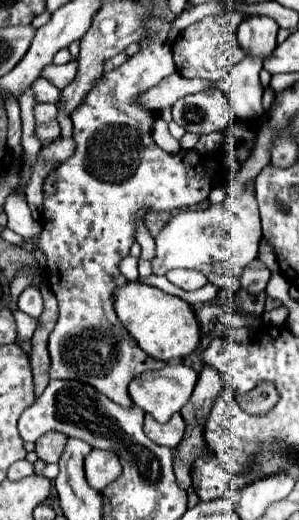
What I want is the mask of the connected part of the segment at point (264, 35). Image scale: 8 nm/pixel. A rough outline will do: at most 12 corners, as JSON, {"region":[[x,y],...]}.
{"region":[[247,16],[239,44],[249,56],[267,58],[277,46],[279,24]]}

